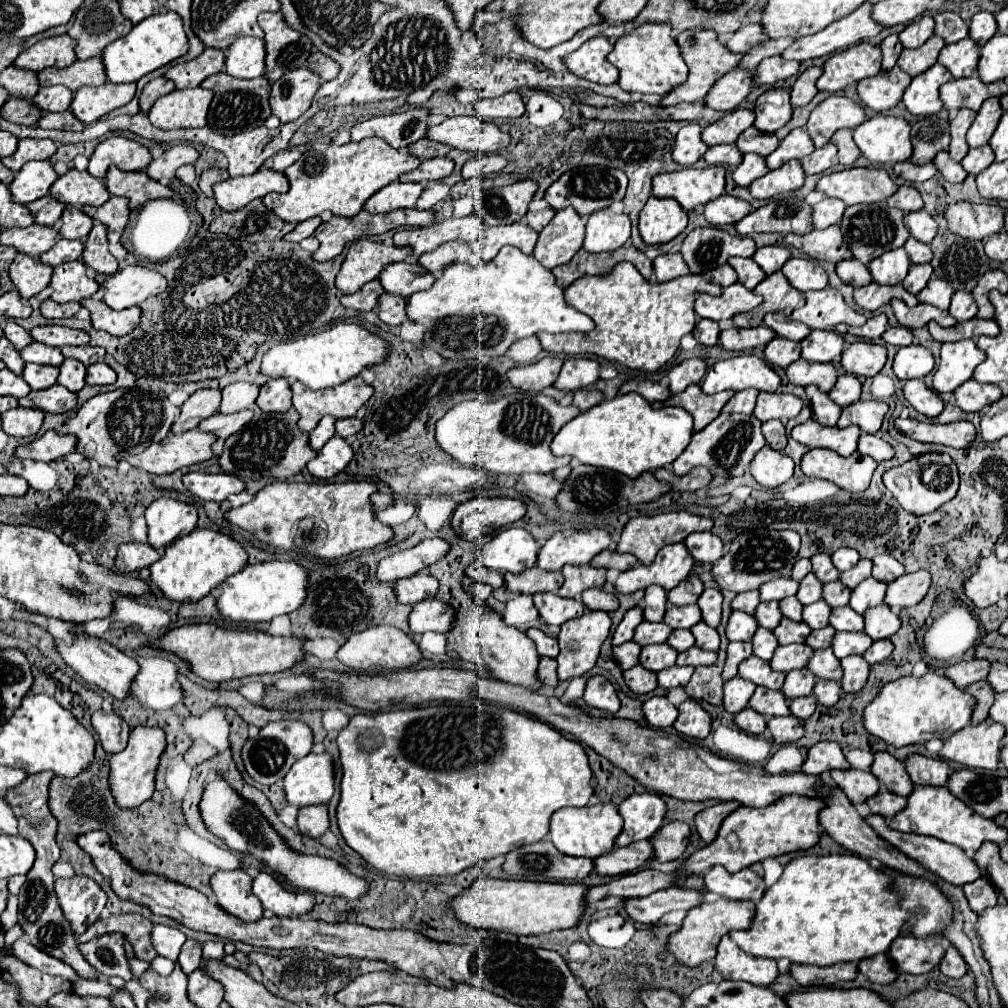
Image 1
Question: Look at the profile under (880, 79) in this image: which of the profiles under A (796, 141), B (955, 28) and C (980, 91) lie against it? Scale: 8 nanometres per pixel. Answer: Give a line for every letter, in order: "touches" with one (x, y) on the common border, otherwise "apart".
A: apart
B: apart
C: apart

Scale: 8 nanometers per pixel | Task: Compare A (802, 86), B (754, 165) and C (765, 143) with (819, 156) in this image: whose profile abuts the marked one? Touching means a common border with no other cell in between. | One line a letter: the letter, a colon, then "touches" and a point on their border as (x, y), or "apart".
A: apart
B: apart
C: apart

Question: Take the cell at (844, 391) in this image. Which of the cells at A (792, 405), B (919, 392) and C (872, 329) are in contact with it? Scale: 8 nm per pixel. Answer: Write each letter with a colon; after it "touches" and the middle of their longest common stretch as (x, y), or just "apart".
A: apart
B: apart
C: apart

